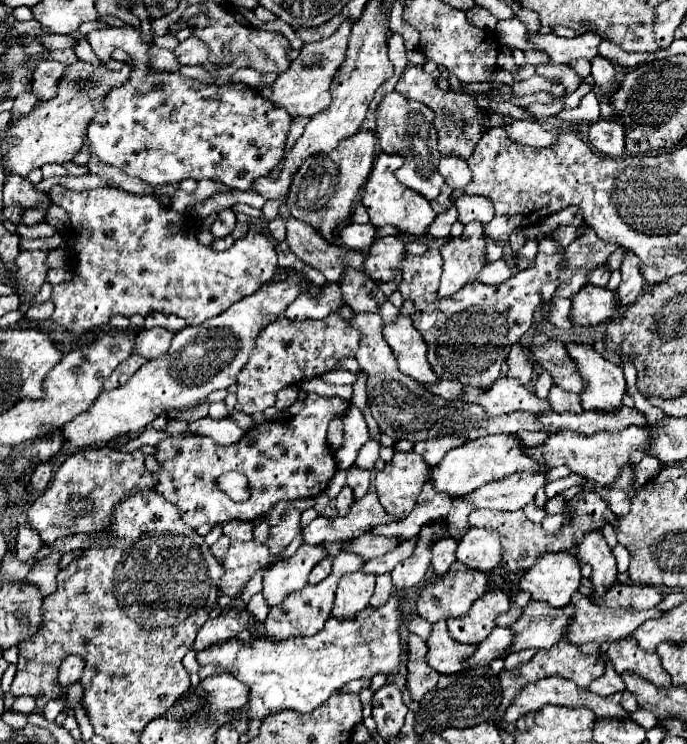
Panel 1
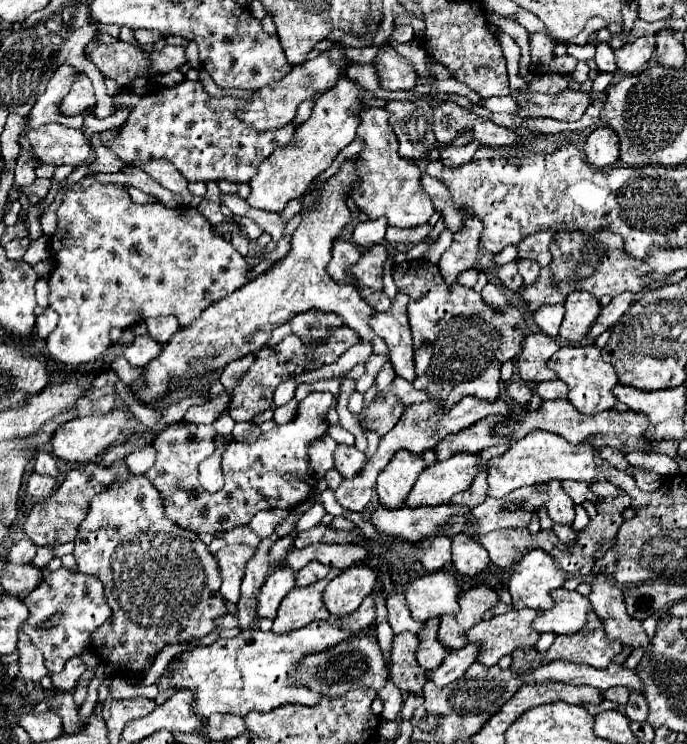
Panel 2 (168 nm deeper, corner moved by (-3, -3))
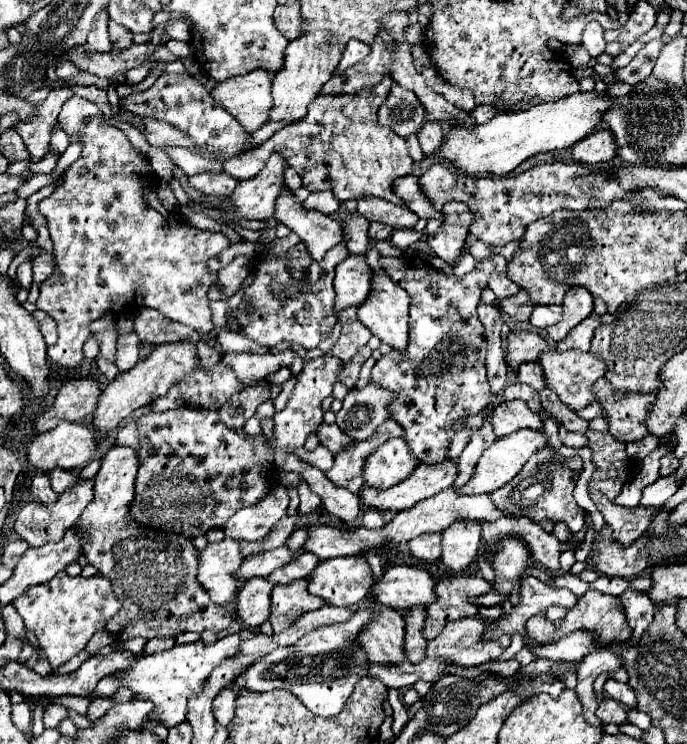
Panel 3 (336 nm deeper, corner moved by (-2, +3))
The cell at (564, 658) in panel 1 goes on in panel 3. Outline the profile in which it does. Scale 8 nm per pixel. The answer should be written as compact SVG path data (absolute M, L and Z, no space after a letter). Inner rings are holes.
M588 590L578 604L566 614L566 618L558 620L556 624L556 634L552 636L552 642L560 640L562 636L574 632L574 630L586 630L594 634L594 644L598 646L608 646L612 642L624 642L630 638L630 628L626 624L626 615L623 611L621 600L618 597L602 594L596 590Z

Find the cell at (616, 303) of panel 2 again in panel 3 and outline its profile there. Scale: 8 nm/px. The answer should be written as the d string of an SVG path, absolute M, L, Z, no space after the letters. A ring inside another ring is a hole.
M592 312L592 316L586 318L584 322L580 322L578 328L570 330L570 336L566 336L566 340L562 340L562 342L556 344L556 350L560 352L560 350L578 348L578 350L582 350L582 352L588 352L588 350L590 350L590 342L592 342L592 338L594 338L594 330L596 330L598 326L602 326L602 318L600 318L600 314Z

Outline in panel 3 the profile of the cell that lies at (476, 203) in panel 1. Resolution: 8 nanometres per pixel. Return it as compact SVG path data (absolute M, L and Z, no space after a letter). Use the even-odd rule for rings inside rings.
M402 176L402 180L398 180L398 184L394 184L394 192L406 202L408 210L418 214L420 218L444 220L444 212L434 208L430 198L424 194L418 176Z

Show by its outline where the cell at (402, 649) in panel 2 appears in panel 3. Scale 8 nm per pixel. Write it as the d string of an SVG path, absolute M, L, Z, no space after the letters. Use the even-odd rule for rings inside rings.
M378 606L380 616L370 622L362 634L358 636L360 646L366 648L366 654L370 662L376 664L398 664L406 662L406 650L404 650L404 618L388 608Z

